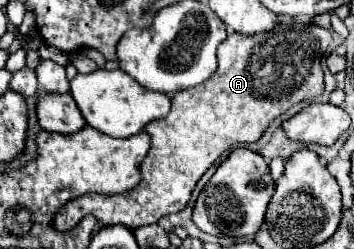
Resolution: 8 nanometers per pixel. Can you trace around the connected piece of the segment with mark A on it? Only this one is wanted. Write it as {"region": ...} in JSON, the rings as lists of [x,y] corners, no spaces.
{"region":[[[279,24],[275,32],[261,32],[255,36],[243,36],[237,32],[229,34],[227,40],[219,46],[219,66],[215,70],[215,76],[211,76],[211,80],[205,80],[203,84],[197,84],[195,88],[177,92],[171,98],[171,112],[163,120],[147,124],[145,132],[151,136],[151,148],[141,166],[141,182],[125,194],[87,194],[69,200],[67,204],[63,204],[63,208],[57,210],[57,214],[51,220],[51,226],[57,232],[67,232],[75,228],[83,216],[93,214],[101,222],[101,226],[123,224],[127,228],[139,228],[155,224],[159,218],[169,216],[173,212],[181,212],[189,202],[199,178],[225,150],[231,150],[243,142],[257,142],[273,118],[287,112],[293,104],[315,98],[323,92],[321,56],[329,44],[331,32],[313,24]]]}

